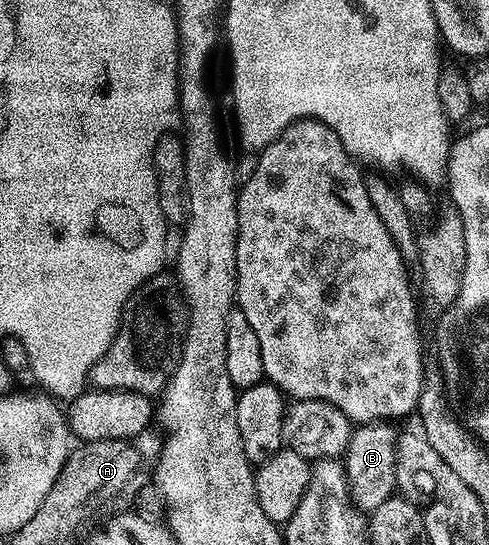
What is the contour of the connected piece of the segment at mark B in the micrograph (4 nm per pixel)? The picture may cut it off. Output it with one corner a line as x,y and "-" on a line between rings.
385,421
354,426
353,435
345,447
343,464
350,501
362,513
379,509
379,505
394,498
397,491
396,443
399,435
389,427
392,426

